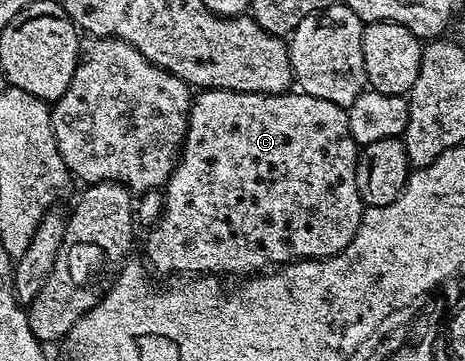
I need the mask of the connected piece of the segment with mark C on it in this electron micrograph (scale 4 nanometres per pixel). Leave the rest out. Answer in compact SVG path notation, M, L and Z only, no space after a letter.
M201 89L192 96L185 142L177 166L169 174L169 182L163 188L165 208L162 209L157 224L150 229L149 236L145 239L143 259L150 272L158 271L161 275L169 275L172 271L189 271L188 273L193 275L252 277L274 265L284 265L298 259L326 259L347 249L347 245L351 245L361 224L363 204L359 197L359 189L355 185L359 145L351 137L349 112L346 108L335 105L331 101L323 101L319 97L311 97L304 93L293 94L264 95L246 91Z

